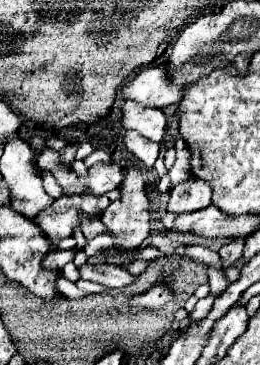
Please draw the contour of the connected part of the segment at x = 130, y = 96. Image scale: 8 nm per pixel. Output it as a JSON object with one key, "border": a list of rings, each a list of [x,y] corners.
{"border":[[[151,66],[143,68],[133,80],[123,84],[121,92],[123,98],[153,108],[165,108],[169,104],[177,104],[179,96],[183,96],[179,88],[171,88],[171,84],[167,84],[167,78],[163,76],[161,68],[151,68]]]}

